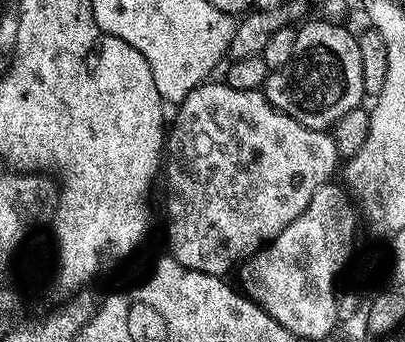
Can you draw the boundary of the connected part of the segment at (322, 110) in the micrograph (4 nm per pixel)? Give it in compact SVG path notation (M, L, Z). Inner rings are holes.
M315 17L312 23L304 22L295 33L293 57L284 67L274 68L267 76L265 94L267 100L281 113L293 117L310 131L327 131L334 128L350 110L355 110L364 102L361 81L361 49L356 32L346 31L339 21L328 21Z

